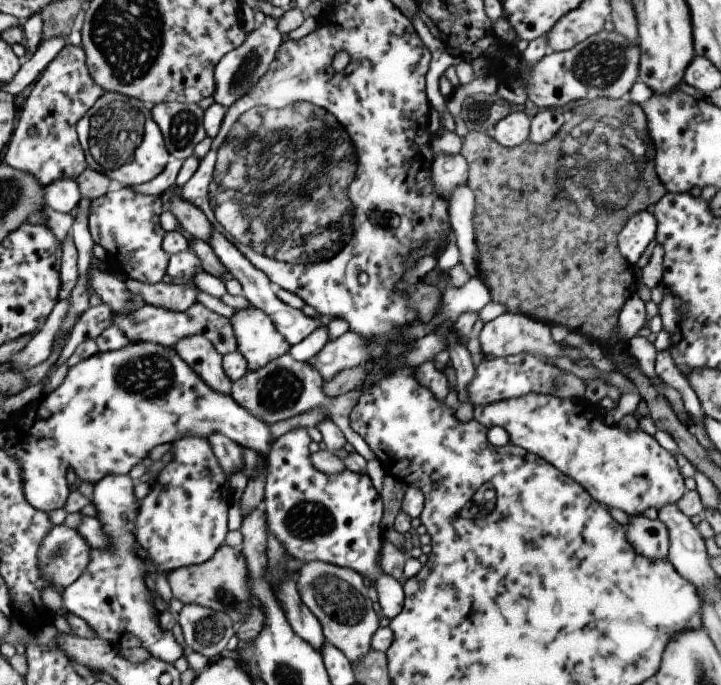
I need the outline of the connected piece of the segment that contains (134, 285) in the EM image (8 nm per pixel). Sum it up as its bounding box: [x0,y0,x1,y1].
[124,279,200,312]

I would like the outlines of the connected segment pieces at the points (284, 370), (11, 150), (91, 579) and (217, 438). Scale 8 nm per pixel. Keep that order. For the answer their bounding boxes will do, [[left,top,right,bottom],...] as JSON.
[[228,352,384,494],[2,42,104,187],[60,474,183,664],[206,434,243,478]]

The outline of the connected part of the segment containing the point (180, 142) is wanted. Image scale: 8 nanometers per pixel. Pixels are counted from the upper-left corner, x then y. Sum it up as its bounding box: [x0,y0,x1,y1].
[150,103,205,160]

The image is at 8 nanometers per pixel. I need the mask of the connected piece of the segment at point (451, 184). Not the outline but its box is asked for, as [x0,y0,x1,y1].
[429,154,467,204]

